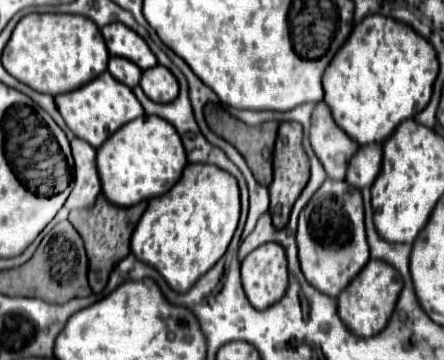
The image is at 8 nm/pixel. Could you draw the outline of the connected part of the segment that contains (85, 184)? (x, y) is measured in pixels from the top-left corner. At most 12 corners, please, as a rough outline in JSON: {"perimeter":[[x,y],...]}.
{"perimeter":[[72,142],[74,188],[66,208],[88,208],[100,194],[96,150]]}

